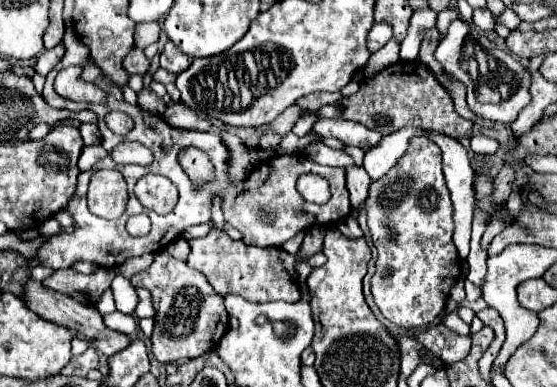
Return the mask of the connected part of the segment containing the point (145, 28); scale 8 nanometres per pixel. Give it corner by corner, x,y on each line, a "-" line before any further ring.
159,21
137,23
137,27
135,27
135,47
145,49
147,45
159,41
159,33
161,33
161,23

